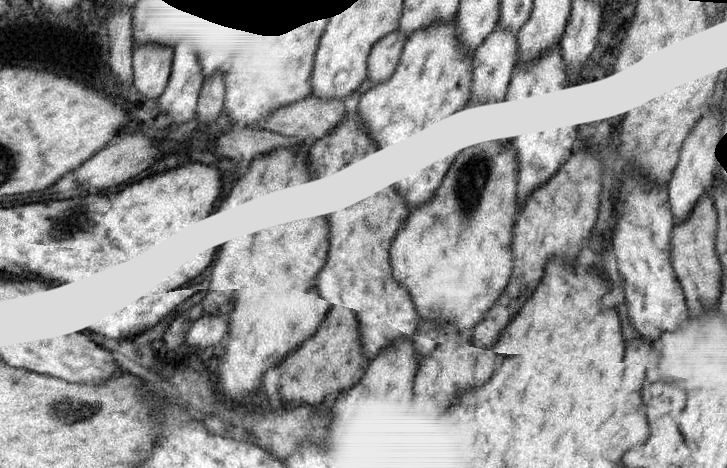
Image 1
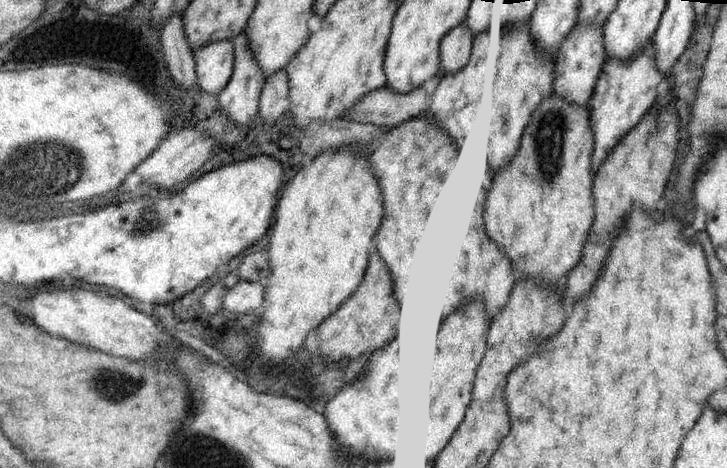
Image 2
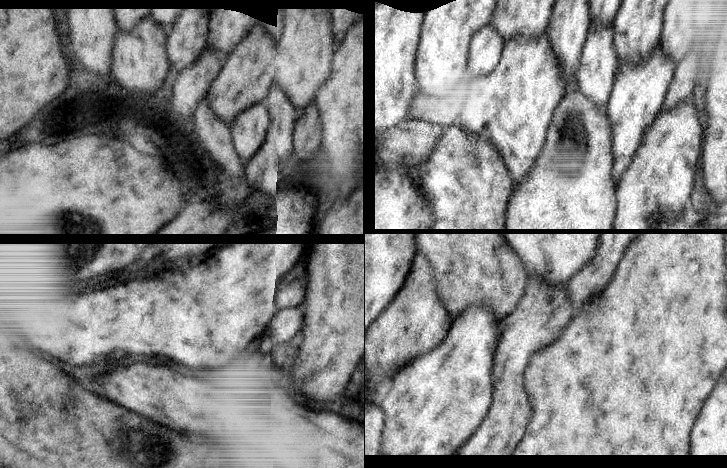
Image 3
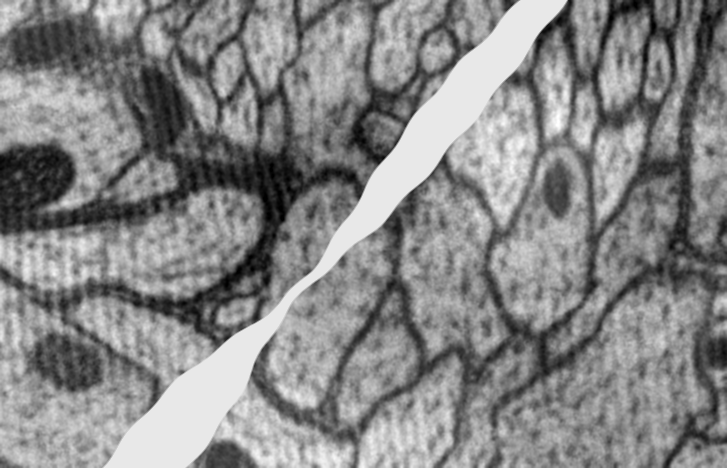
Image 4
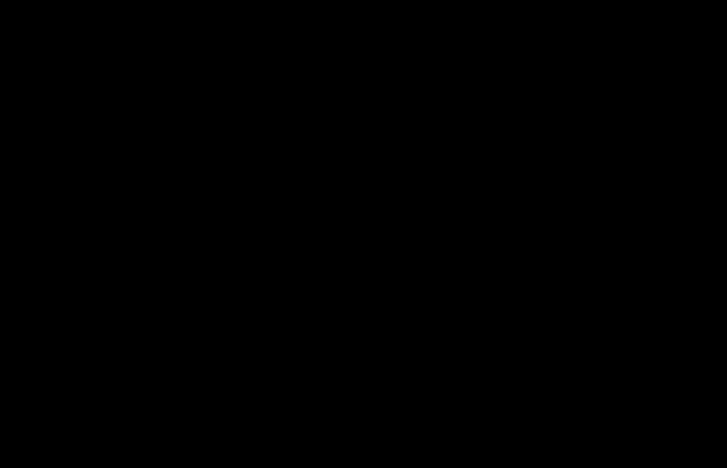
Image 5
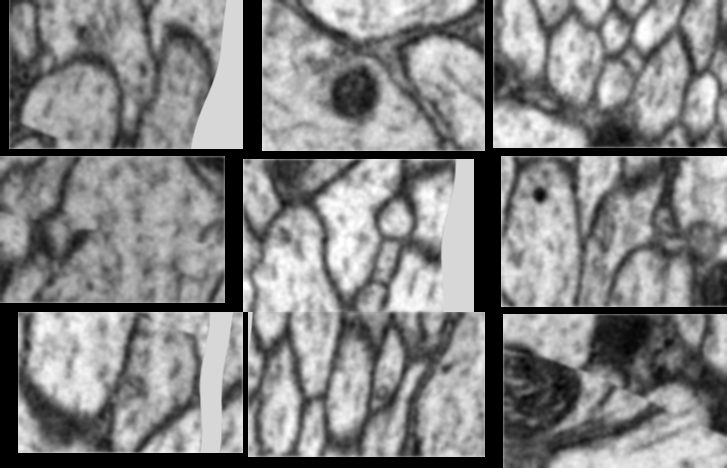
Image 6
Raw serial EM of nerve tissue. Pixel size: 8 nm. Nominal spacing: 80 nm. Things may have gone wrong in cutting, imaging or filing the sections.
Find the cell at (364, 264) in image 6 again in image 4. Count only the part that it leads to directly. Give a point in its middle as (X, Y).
(400, 26)

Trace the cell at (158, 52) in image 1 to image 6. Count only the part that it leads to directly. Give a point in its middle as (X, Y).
(699, 112)

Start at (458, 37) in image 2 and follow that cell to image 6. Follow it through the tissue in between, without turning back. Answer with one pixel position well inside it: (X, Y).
(397, 223)

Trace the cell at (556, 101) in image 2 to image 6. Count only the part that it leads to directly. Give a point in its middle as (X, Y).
(541, 260)

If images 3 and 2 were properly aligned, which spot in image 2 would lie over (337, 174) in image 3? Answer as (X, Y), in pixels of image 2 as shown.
(295, 157)

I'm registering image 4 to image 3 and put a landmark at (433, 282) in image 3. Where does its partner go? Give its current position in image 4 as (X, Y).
(417, 308)

